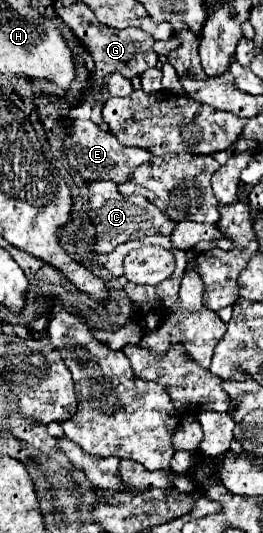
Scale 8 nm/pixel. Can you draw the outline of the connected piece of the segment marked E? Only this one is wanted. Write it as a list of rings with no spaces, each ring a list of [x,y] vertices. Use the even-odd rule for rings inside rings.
[[[70,120],[70,122],[72,122],[72,134],[64,134],[62,140],[70,166],[74,166],[74,170],[80,172],[84,180],[112,180],[120,184],[128,180],[132,170],[136,170],[140,164],[152,158],[152,154],[148,154],[146,150],[120,146],[118,138],[112,132],[104,132],[104,128],[94,124],[92,120]]]

